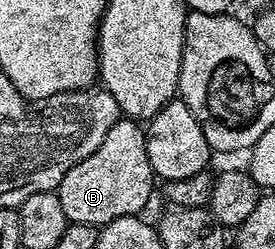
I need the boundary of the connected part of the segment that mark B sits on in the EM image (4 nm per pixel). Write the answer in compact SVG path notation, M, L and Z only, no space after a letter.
M121 119L109 129L105 143L101 143L89 159L81 159L81 163L65 171L57 192L61 211L65 211L70 224L102 227L113 223L113 219L142 214L155 184L157 178L149 163L144 126L138 121Z

